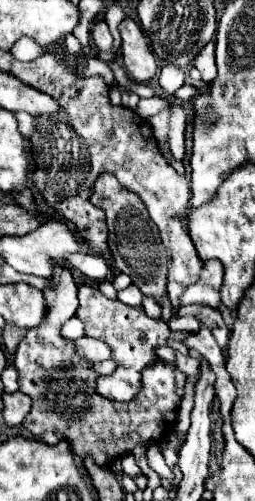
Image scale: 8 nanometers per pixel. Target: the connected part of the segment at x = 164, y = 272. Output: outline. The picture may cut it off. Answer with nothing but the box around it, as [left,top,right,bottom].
[90,174,168,306]

